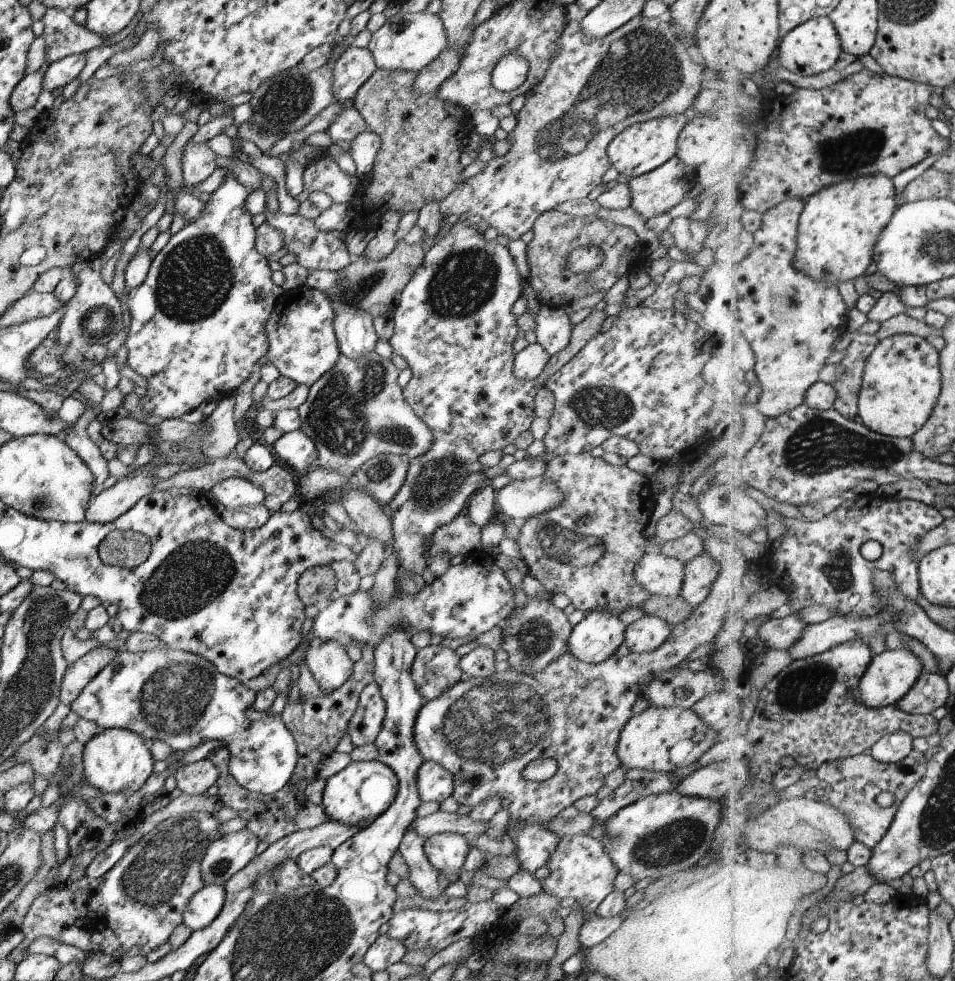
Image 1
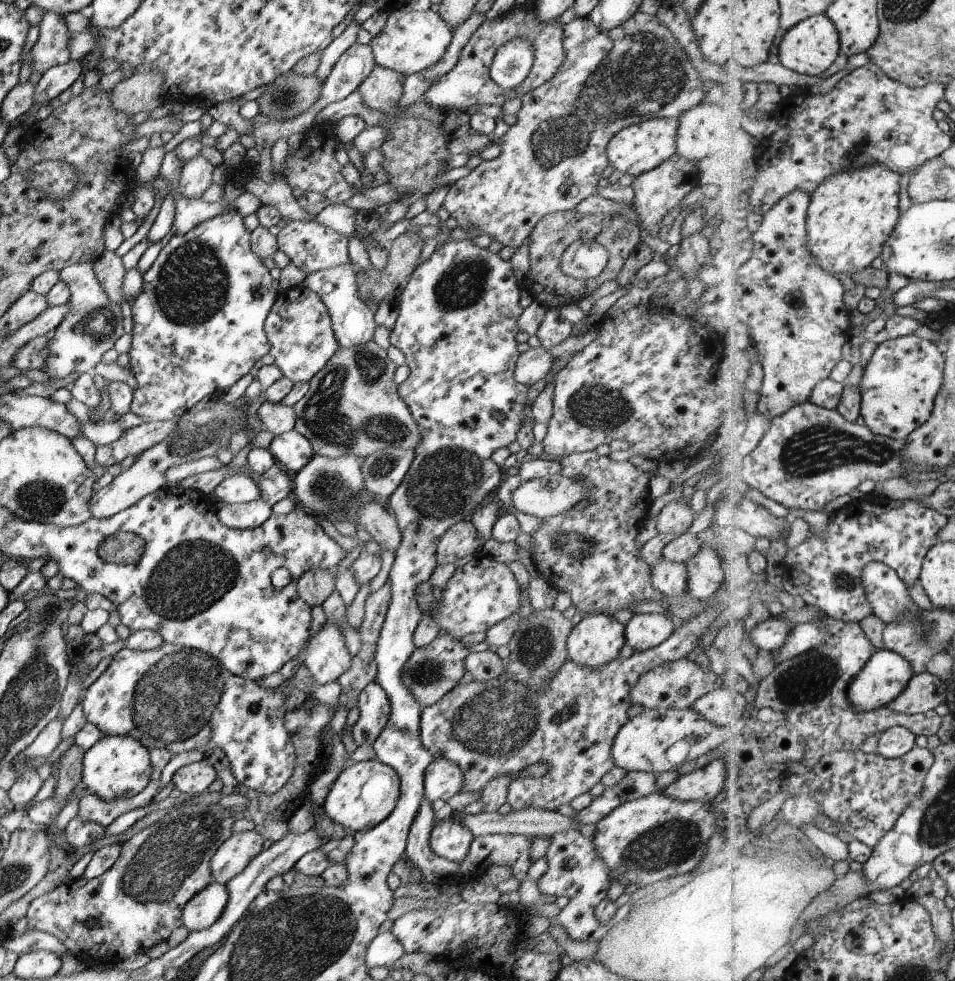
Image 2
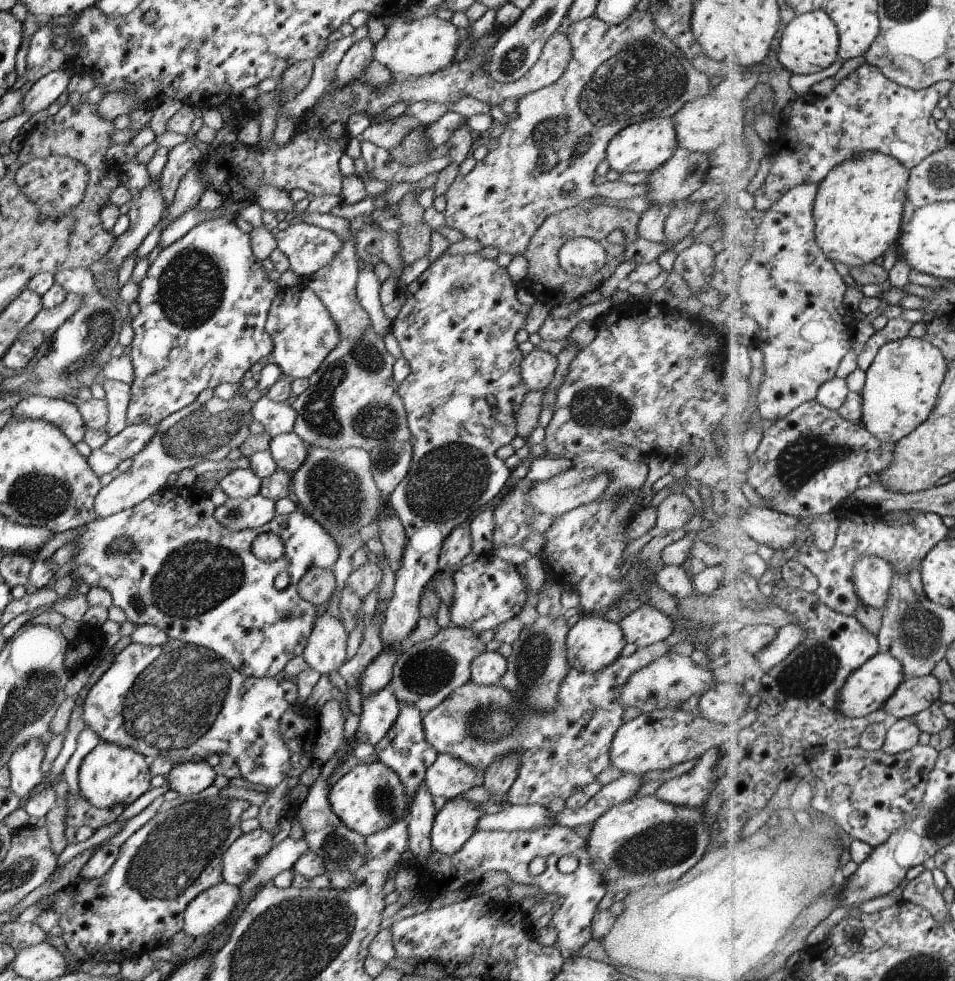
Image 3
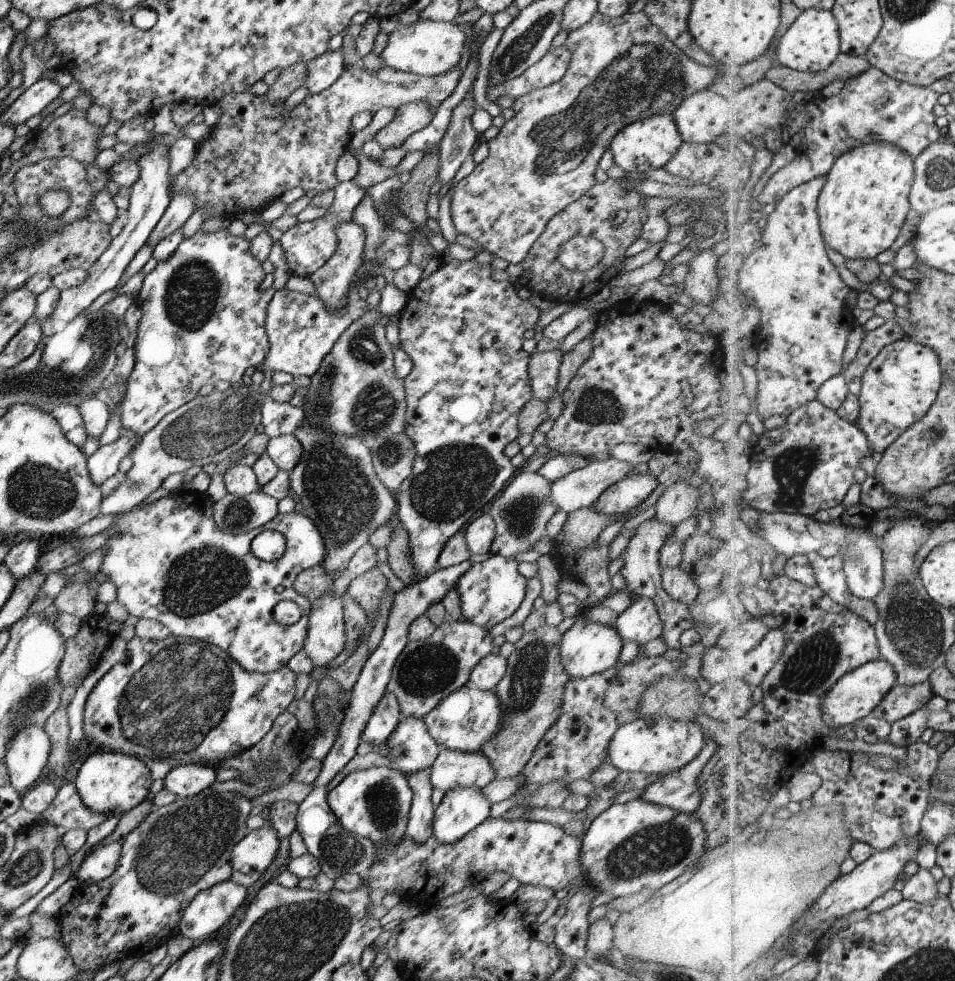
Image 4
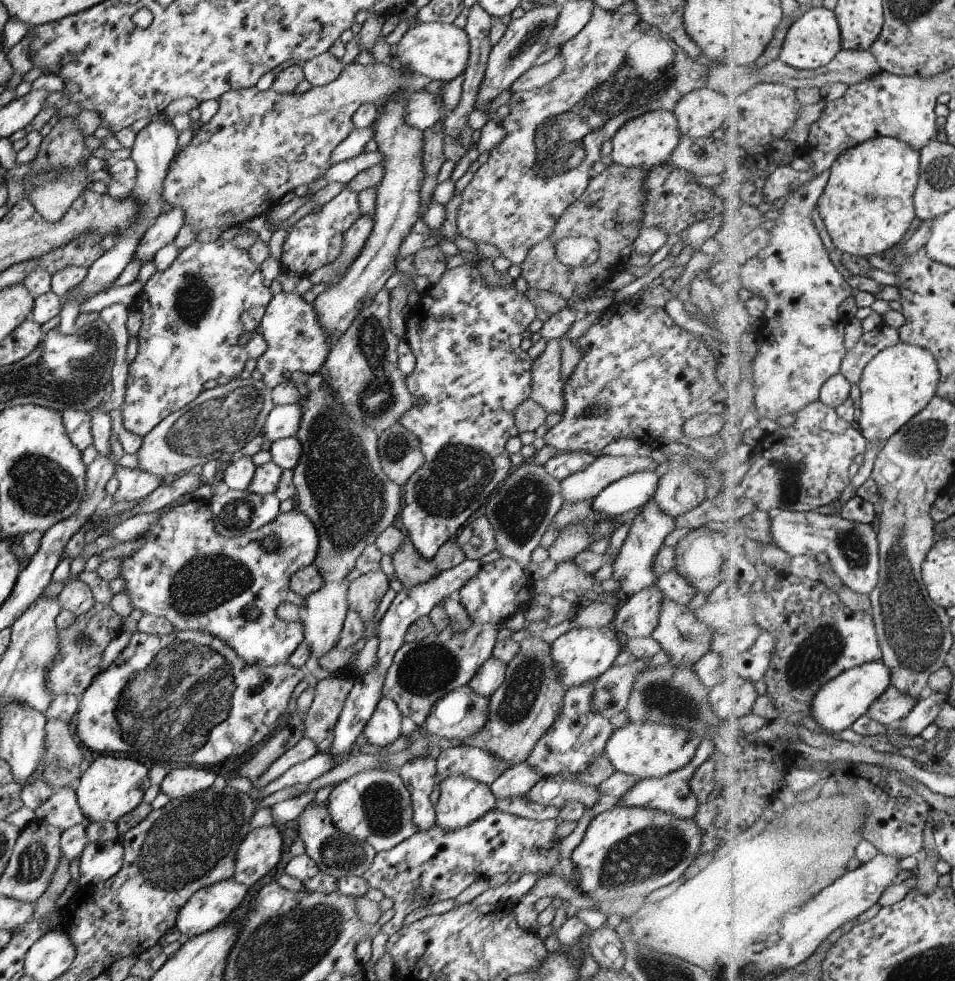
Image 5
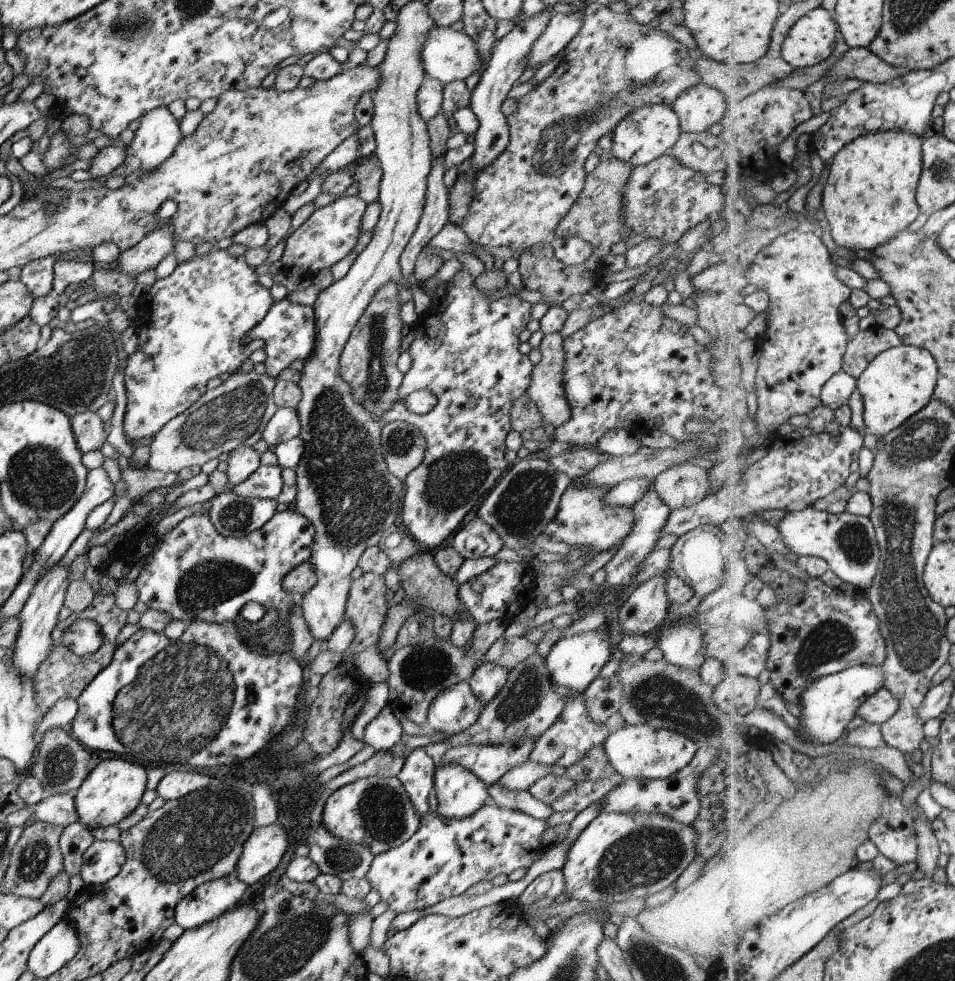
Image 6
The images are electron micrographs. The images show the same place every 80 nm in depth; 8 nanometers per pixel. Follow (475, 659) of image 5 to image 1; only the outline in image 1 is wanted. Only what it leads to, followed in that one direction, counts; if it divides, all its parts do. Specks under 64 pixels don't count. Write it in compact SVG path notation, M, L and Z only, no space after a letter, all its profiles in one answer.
M441 643L416 650L409 674L425 702L438 697L459 681L462 672L459 659L454 650L441 646Z

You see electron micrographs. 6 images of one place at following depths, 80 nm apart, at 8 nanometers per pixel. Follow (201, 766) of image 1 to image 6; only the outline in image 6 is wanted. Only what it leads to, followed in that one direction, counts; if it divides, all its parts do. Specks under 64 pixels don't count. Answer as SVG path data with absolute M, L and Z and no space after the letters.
M173 770L166 773L157 787L154 789L157 797L161 800L178 800L183 796L189 795L191 792L204 788L209 780L208 776L196 774L195 772L179 772Z

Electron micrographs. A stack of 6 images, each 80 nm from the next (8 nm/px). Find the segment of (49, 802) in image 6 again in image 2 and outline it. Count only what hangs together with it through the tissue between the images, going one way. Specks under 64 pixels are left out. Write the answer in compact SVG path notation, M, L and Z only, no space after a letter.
M150 780L139 794L110 801L104 801L95 795L86 793L78 800L76 816L82 821L89 821L105 828L120 814L152 802L151 798L158 793L158 786L158 781Z

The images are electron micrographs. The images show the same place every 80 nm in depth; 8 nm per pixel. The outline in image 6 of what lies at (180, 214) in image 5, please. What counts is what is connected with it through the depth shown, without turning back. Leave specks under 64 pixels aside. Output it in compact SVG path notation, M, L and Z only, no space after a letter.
M161 222L161 226L149 234L145 234L137 244L128 250L121 251L117 258L118 272L137 277L145 270L153 270L157 262L173 252L173 234L169 222Z

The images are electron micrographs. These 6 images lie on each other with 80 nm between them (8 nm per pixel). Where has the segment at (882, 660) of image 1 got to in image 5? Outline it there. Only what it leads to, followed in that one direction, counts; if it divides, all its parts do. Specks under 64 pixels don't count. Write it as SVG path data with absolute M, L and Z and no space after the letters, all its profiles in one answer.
M881 661L866 663L843 672L819 691L814 700L813 719L825 733L835 736L837 732L845 730L847 726L851 727L855 720L859 720L860 716L870 711L871 706L889 690L891 678L893 678L891 668Z

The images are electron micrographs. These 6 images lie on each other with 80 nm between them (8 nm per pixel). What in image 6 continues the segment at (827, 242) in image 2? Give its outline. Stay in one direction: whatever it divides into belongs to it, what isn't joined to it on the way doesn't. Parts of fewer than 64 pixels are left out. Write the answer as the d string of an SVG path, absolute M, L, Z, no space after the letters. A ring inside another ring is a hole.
M903 130L877 132L847 144L835 156L821 204L835 243L871 252L895 240L919 218L916 196L922 179L923 143L923 138ZM851 222L855 224L849 229Z

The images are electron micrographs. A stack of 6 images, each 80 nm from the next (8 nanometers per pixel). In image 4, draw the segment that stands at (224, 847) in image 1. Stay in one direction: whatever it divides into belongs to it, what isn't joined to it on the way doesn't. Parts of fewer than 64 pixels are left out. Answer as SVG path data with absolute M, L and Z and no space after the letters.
M272 826L248 832L231 850L229 880L243 888L250 887L274 860L279 842Z

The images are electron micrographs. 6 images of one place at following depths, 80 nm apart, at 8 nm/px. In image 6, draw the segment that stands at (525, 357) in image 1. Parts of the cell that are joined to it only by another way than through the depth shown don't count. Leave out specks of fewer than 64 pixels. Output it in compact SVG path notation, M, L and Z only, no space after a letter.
M559 333L545 334L541 343L539 344L539 354L541 358L535 366L532 368L530 382L527 388L526 396L537 406L539 414L541 414L541 425L547 426L551 424L552 427L561 426L563 422L569 420L569 406L566 402L564 394L564 385L562 382L563 364L564 364L564 353L562 348L563 339Z

